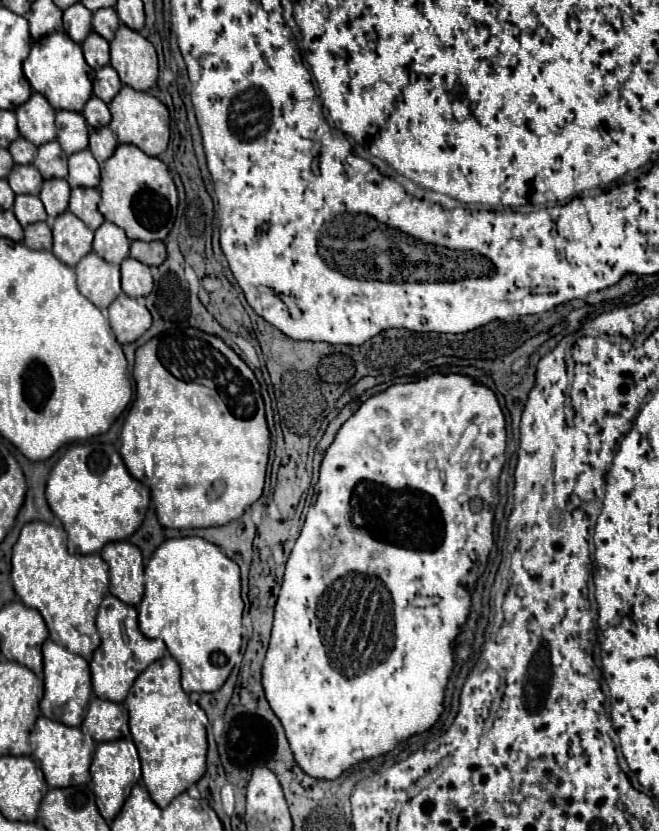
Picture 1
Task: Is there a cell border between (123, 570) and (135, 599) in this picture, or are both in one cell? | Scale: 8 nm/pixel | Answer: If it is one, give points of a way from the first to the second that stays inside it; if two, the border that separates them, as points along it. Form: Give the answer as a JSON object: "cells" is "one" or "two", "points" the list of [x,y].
{"cells":"one","points":[[127,577],[128,588]]}

